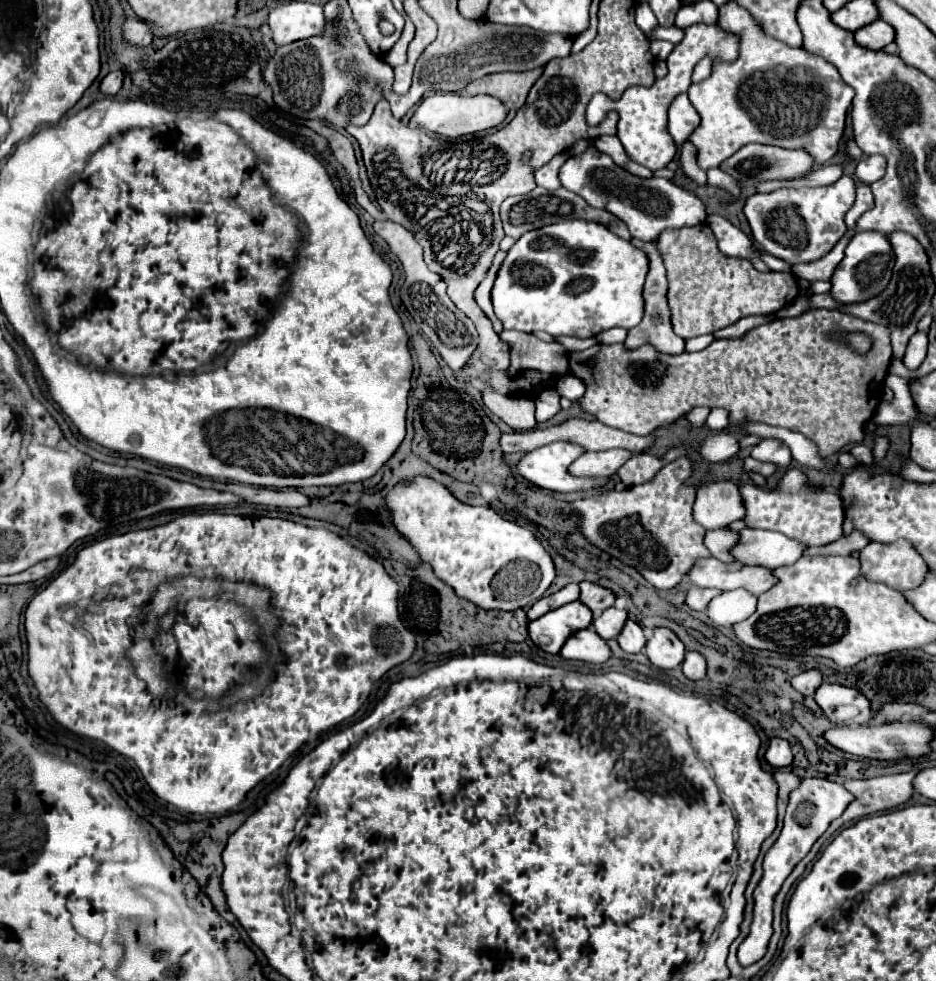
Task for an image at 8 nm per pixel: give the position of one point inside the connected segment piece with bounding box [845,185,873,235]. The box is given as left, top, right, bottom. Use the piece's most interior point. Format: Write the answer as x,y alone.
864,201

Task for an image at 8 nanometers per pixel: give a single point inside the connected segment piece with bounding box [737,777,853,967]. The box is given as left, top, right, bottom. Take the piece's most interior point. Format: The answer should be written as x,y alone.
816,802

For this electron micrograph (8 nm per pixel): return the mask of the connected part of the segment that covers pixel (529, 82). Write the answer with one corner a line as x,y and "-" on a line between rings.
541,67
533,71
521,71
521,73
509,73
509,71
493,73
469,83
465,91
469,95
477,95
477,93
493,95
501,99
507,105
507,109
519,109
525,103
529,89
533,87
533,83
539,79
541,73
543,73

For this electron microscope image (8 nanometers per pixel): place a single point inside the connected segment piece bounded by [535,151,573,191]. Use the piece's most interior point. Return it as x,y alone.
546,177

